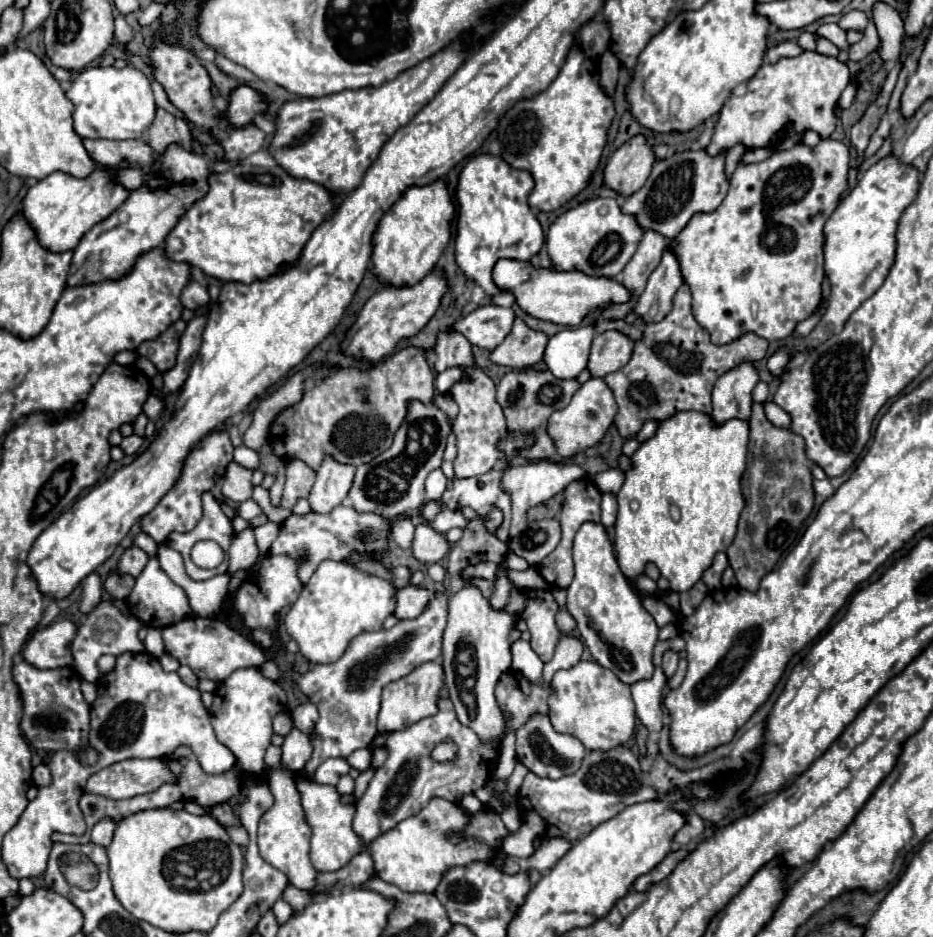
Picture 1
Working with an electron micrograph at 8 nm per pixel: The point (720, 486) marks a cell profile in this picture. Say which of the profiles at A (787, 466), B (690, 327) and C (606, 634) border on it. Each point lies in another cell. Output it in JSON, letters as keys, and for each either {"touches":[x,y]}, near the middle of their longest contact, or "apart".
{"A":{"touches":[741,510]},"B":{"touches":[685,410]},"C":{"touches":[619,565]}}

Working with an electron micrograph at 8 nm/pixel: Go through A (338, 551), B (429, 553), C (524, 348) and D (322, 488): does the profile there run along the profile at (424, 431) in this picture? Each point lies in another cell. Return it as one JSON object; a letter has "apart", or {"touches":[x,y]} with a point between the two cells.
{"A":{"touches":[371,513]},"B":{"touches":[413,535]},"C":"apart","D":{"touches":[351,484]}}

